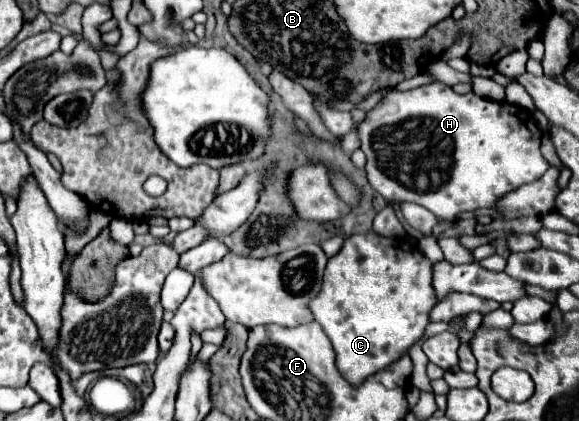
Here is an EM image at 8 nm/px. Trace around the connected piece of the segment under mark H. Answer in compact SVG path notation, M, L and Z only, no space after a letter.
M441 82L387 94L373 110L367 112L363 124L359 124L359 138L361 150L367 156L365 170L369 184L389 202L415 202L431 210L441 220L433 228L435 236L451 228L461 212L491 208L505 194L541 178L549 170L549 162L539 150L541 130L527 110L515 108L509 102L479 98L473 92L455 94Z

